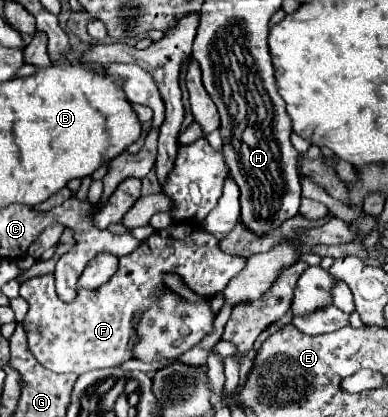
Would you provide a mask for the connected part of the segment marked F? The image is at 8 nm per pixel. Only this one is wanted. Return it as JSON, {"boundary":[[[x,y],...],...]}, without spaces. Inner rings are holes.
{"boundary":[[[171,224],[163,228],[161,232],[153,232],[149,238],[145,238],[139,248],[127,256],[119,258],[119,268],[113,274],[109,282],[99,286],[97,290],[79,290],[77,298],[71,304],[65,304],[57,298],[55,294],[55,278],[53,274],[43,274],[37,278],[31,278],[29,282],[21,284],[21,296],[29,302],[29,314],[23,320],[27,338],[29,338],[29,348],[39,360],[41,366],[63,374],[63,372],[73,372],[73,374],[83,374],[91,372],[97,368],[109,368],[109,366],[119,366],[121,362],[131,358],[131,348],[135,344],[135,332],[133,332],[133,322],[135,318],[147,310],[147,306],[153,302],[153,292],[163,286],[163,272],[177,272],[185,284],[197,292],[197,294],[217,294],[221,292],[235,274],[243,272],[243,266],[247,266],[247,258],[239,258],[233,254],[227,254],[219,250],[219,240],[203,230],[201,226],[195,224]]]}

